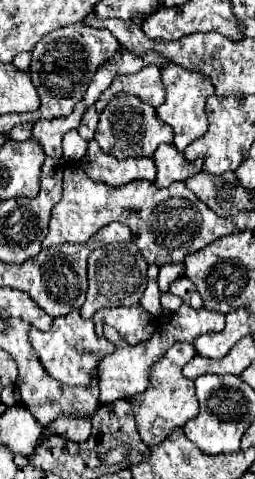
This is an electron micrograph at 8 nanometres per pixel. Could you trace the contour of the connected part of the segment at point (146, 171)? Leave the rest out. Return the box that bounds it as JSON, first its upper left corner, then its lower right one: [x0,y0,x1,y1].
[82,140,156,186]

